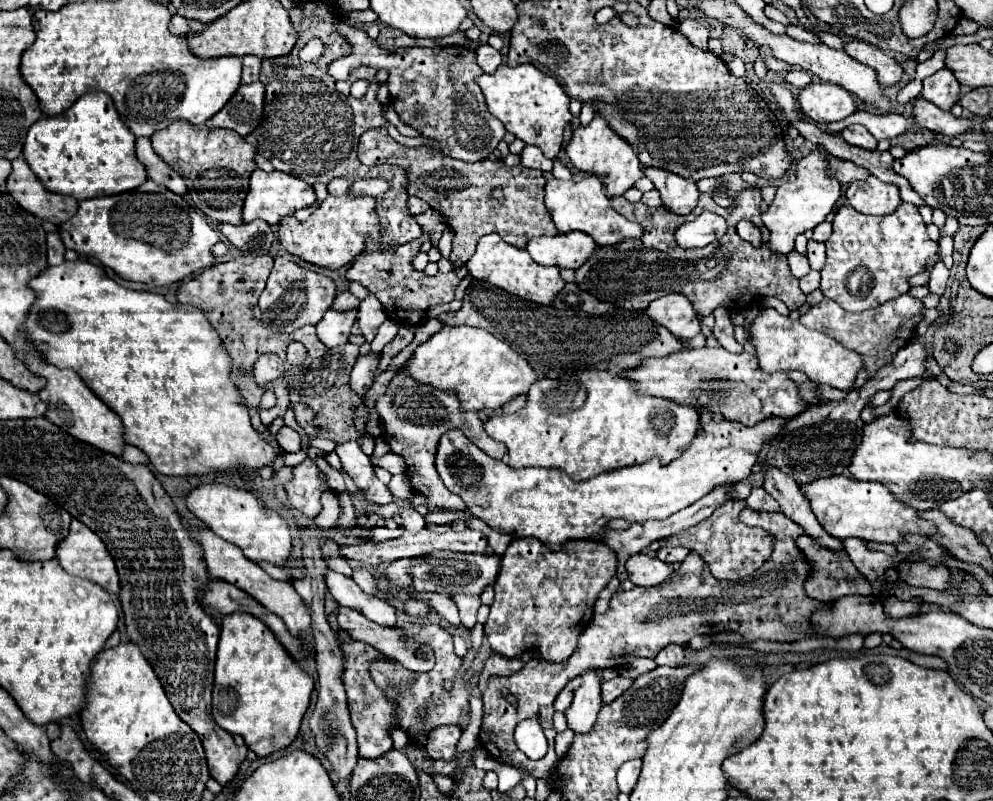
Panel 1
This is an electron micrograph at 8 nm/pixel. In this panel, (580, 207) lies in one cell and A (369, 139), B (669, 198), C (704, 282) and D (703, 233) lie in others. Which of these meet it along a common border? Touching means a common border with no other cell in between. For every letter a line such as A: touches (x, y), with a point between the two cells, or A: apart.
A: touches (547, 209)
B: apart
C: touches (627, 238)
D: apart

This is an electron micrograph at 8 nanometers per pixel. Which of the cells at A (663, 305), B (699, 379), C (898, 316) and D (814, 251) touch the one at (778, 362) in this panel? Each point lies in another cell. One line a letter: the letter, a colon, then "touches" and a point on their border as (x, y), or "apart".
A: apart
B: touches (764, 369)
C: touches (835, 339)
D: apart

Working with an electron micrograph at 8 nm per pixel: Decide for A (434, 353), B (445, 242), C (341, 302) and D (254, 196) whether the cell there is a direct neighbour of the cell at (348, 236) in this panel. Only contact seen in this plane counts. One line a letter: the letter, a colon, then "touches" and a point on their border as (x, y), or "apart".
A: apart
B: apart
C: apart
D: touches (283, 217)

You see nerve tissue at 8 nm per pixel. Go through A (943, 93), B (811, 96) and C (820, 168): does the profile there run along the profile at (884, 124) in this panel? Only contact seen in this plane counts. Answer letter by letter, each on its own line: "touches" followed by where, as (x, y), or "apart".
A: apart
B: touches (843, 118)
C: apart

